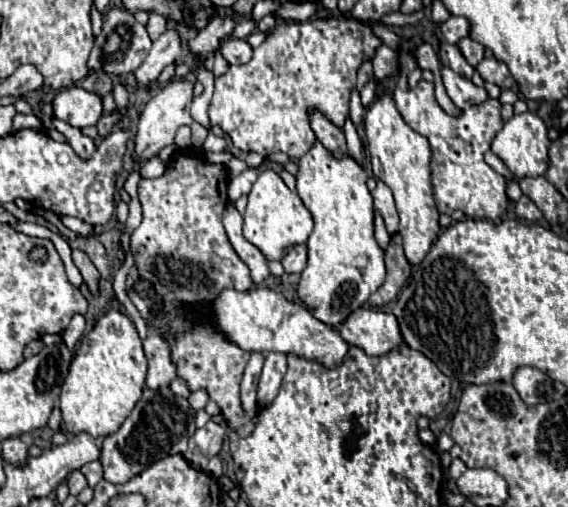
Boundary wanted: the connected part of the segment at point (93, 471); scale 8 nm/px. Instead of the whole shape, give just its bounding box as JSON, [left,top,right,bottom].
[81,462,103,488]

